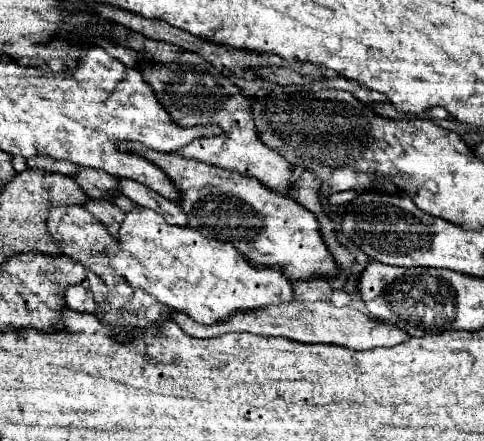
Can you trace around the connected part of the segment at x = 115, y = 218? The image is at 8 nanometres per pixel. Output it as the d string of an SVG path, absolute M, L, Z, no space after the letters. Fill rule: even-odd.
M88 199L88 201L84 203L84 207L86 207L92 215L96 215L96 217L106 225L106 229L110 231L112 237L118 237L120 225L122 225L122 221L124 221L124 211L122 211L122 209L118 209L116 205L108 203L108 201L104 201L104 199Z

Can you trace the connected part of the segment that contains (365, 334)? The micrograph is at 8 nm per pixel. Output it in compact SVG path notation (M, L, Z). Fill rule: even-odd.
M316 301L316 303L282 303L282 305L272 305L266 307L264 311L248 311L248 313L240 313L234 315L232 319L228 319L228 323L216 323L216 327L204 327L204 325L196 325L192 323L186 315L174 313L172 321L176 321L180 325L180 329L184 333L188 333L190 337L216 337L222 333L230 333L230 331L248 331L248 333L256 333L256 335L276 335L276 337L288 337L292 341L300 341L300 343L328 343L328 345L342 345L354 351L366 351L366 349L374 349L374 347L392 347L398 343L404 343L406 339L410 339L410 335L400 329L394 323L386 323L386 321L378 321L378 319L370 319L368 315L352 309L352 307L334 307L332 303L324 303L324 301Z

